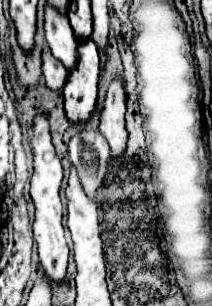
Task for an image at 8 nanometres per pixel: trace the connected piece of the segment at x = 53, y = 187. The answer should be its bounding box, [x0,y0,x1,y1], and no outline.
[31,115,67,283]

